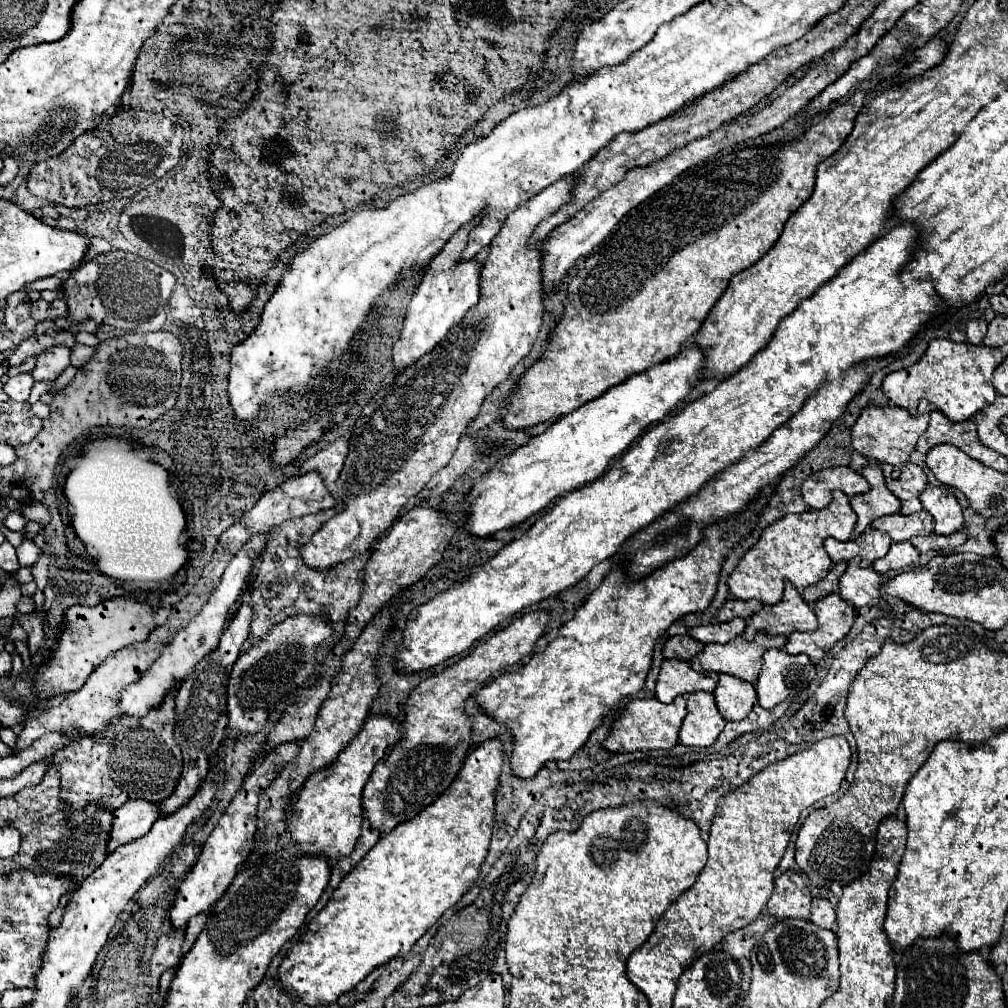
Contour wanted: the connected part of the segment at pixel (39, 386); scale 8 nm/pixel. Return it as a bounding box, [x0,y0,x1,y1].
[28,382,54,404]

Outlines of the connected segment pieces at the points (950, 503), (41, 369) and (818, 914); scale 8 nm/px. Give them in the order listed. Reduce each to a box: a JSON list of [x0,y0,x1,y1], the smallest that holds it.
[[920,488,964,536],[32,346,70,380],[810,898,836,930]]

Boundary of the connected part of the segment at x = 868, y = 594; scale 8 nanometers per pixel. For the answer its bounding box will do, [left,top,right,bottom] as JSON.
[840,558,884,608]

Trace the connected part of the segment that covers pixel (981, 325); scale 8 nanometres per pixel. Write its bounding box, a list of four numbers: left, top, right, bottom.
[966,320,986,344]

